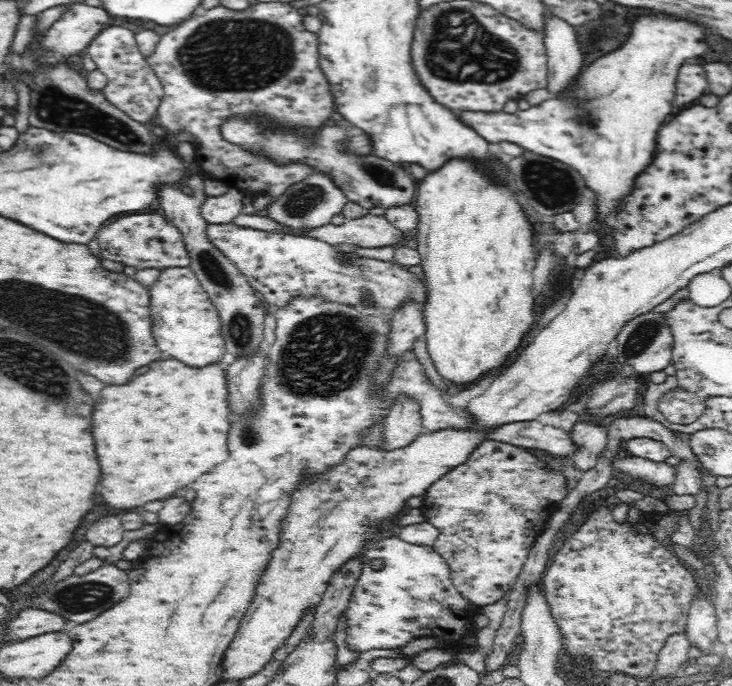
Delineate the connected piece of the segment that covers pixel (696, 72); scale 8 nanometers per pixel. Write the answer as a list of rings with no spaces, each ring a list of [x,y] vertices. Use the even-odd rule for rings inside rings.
[[[684,64],[678,73],[676,92],[672,107],[686,108],[687,104],[704,95],[706,90],[706,72],[698,64]]]

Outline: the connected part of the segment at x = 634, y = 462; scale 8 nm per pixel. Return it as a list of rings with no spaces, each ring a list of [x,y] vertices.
[[[618,454],[616,456],[610,456],[611,471],[622,472],[630,478],[636,478],[636,480],[642,480],[646,484],[654,484],[654,486],[670,486],[677,478],[677,470],[675,466],[669,466],[668,464],[653,462],[639,456],[626,456],[626,458],[620,458]]]

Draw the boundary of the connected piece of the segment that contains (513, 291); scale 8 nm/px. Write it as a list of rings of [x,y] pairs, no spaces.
[[[452,159],[448,163],[444,164],[441,169],[438,169],[433,174],[428,174],[418,181],[415,198],[412,205],[415,208],[416,216],[418,220],[415,221],[416,226],[416,252],[418,252],[420,266],[422,266],[422,273],[424,276],[424,284],[422,284],[423,300],[420,303],[421,310],[423,312],[423,337],[426,341],[426,348],[428,354],[434,362],[434,368],[438,370],[438,374],[444,378],[444,380],[450,380],[452,384],[472,384],[474,380],[482,378],[484,374],[488,374],[490,370],[502,366],[506,362],[506,358],[516,350],[520,348],[522,344],[522,338],[526,336],[526,332],[530,330],[530,326],[534,324],[535,318],[535,306],[534,297],[530,293],[532,288],[534,266],[536,264],[537,256],[535,250],[532,248],[531,240],[531,224],[526,224],[526,216],[522,216],[523,208],[522,204],[518,200],[519,195],[515,192],[510,192],[509,188],[502,188],[499,184],[491,184],[491,180],[487,180],[486,177],[478,174],[478,171],[474,170],[474,166],[470,163],[462,162],[462,159]]]

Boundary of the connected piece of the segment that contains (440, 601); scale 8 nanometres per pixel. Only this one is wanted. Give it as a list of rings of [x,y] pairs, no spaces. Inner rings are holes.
[[[396,536],[382,538],[378,541],[372,540],[364,552],[364,559],[360,560],[360,569],[362,572],[358,580],[354,580],[354,588],[350,590],[346,608],[339,613],[346,618],[346,624],[348,624],[346,644],[350,650],[356,652],[366,652],[372,649],[396,651],[404,648],[414,638],[432,636],[434,640],[440,642],[436,649],[456,653],[460,646],[465,646],[469,636],[474,635],[474,628],[480,621],[476,612],[480,614],[482,606],[470,602],[456,591],[456,587],[452,586],[448,578],[447,562],[442,559],[438,551],[434,550],[433,546],[410,544]],[[377,558],[383,560],[383,567],[372,569],[369,562]]]

